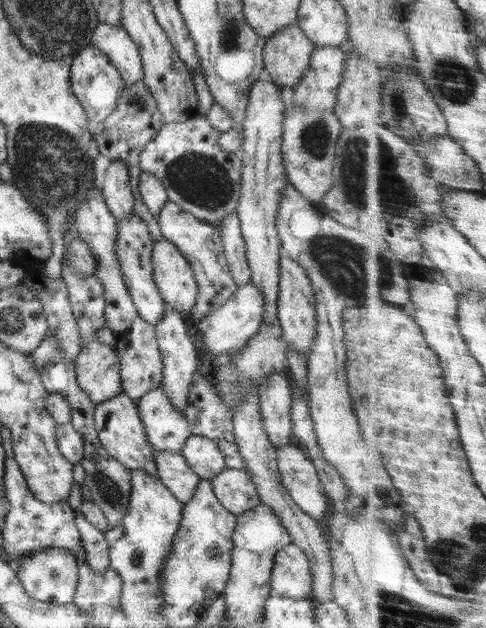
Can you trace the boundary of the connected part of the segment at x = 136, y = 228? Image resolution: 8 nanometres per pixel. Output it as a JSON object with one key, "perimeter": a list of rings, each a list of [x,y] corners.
{"perimeter":[[[135,214],[128,215],[125,219],[118,220],[118,234],[115,240],[115,257],[119,261],[119,269],[123,276],[132,302],[137,308],[140,318],[155,326],[161,321],[165,313],[166,303],[162,300],[153,279],[151,264],[154,241],[149,236],[146,224]]]}

